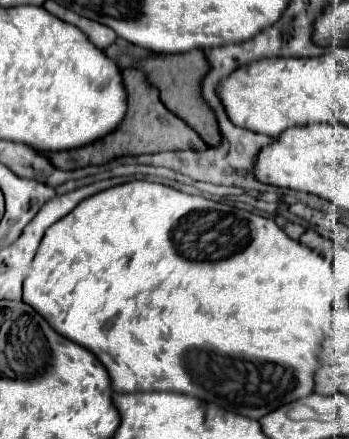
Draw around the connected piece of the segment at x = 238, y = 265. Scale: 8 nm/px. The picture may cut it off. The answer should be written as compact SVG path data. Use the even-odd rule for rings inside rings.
M130 181L84 199L74 211L70 211L46 231L38 253L26 271L24 301L30 303L30 307L34 307L50 323L50 327L54 327L54 331L90 349L110 373L112 389L116 393L136 393L148 389L178 391L204 399L208 403L222 403L220 407L246 415L250 419L262 419L262 415L278 407L302 399L302 393L312 393L312 365L318 365L318 347L322 347L322 339L326 339L324 323L332 311L332 267L326 257L310 251L308 247L302 247L300 241L290 239L272 219L224 203L216 203L200 195L188 195L160 183ZM234 361L240 361L242 367L236 367Z

